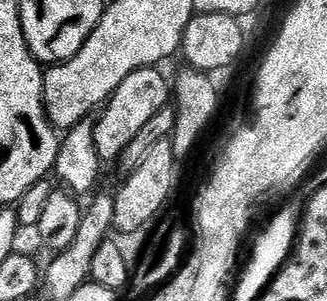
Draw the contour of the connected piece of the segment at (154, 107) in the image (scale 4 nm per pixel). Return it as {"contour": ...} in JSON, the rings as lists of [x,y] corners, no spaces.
{"contour":[[[146,67],[137,69],[137,73],[129,73],[129,77],[117,85],[107,100],[101,114],[94,120],[96,149],[103,161],[118,161],[129,141],[133,141],[133,137],[137,137],[137,133],[141,133],[141,129],[145,129],[145,125],[149,125],[149,121],[153,121],[153,117],[157,117],[157,113],[168,106],[173,91],[169,79],[167,83],[161,72],[159,67]]]}

